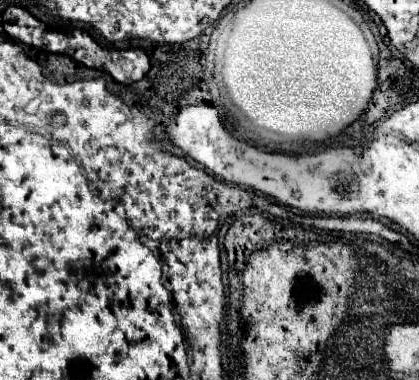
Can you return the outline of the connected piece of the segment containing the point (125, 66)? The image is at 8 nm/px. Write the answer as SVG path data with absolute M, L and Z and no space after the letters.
M93 40L93 66L89 68L103 68L107 70L117 82L131 84L141 80L147 70L147 54L141 48L129 48L129 50L111 50L105 58L105 48L101 48Z

